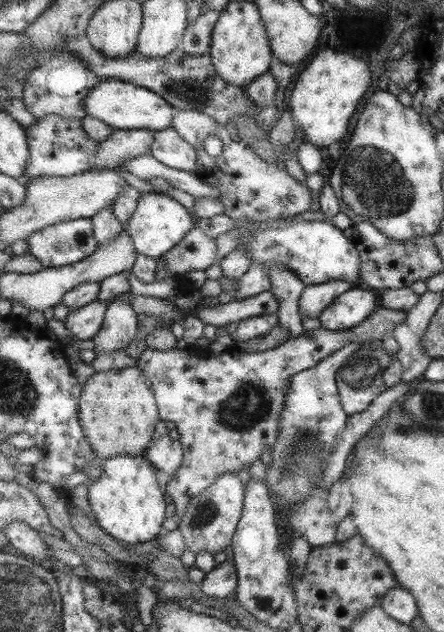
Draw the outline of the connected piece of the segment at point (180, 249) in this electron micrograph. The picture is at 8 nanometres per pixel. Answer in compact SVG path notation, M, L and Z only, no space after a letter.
M197 227L193 228L179 245L163 257L171 272L186 275L192 271L203 271L217 263L219 246L217 240Z

